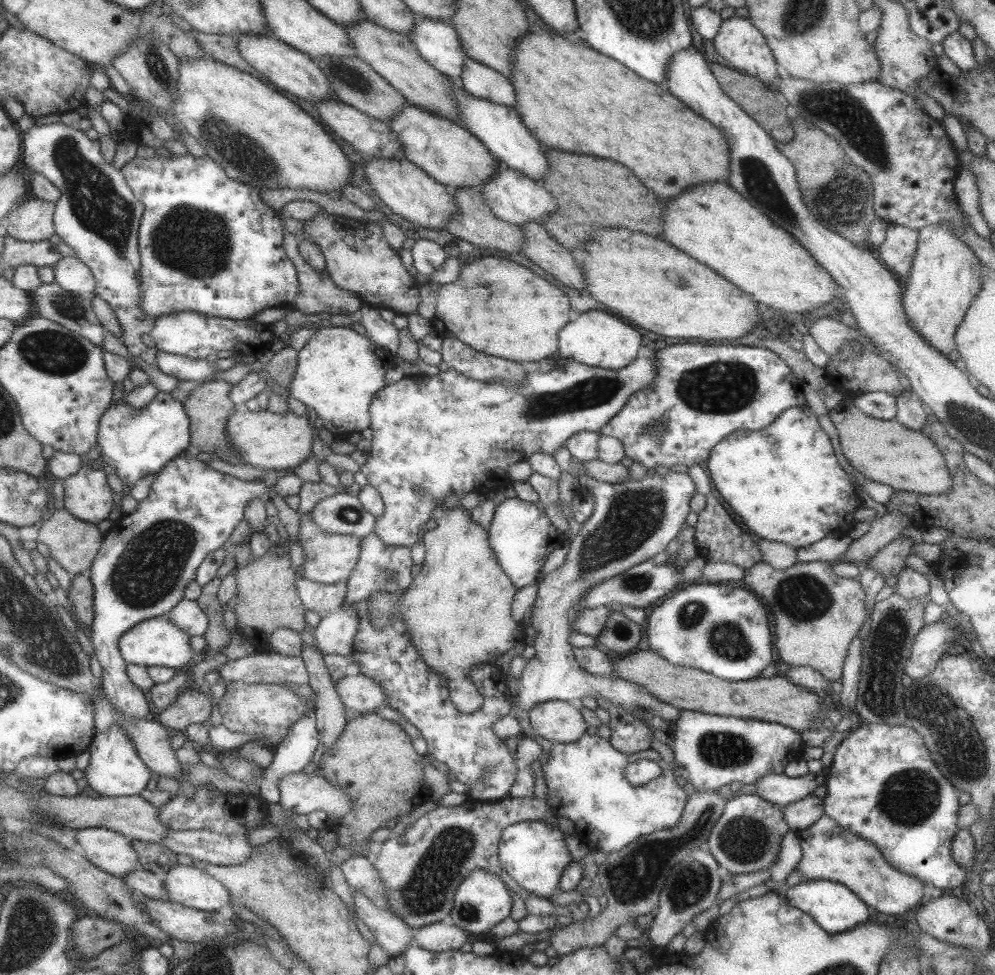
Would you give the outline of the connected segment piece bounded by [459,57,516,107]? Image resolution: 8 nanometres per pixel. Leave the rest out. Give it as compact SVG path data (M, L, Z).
M472 58L465 61L459 82L469 94L495 104L515 107L516 88L511 79Z

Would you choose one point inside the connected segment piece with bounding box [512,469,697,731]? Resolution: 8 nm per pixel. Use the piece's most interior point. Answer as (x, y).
(633, 521)

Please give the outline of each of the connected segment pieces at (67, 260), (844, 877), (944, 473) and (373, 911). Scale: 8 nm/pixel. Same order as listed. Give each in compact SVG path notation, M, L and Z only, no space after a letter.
M63 256L54 266L55 282L64 290L92 300L96 294L96 279L91 268L76 256Z
M826 813L805 829L796 830L802 847L802 860L796 870L804 880L831 880L846 885L864 903L884 914L904 914L920 906L924 896L924 883L914 875L902 873L886 861L874 843L843 829Z
M848 399L838 408L830 409L828 414L839 434L845 457L854 469L866 474L870 480L887 484L894 490L928 495L946 493L954 486L944 455L938 450L938 445L924 433L907 429L895 418L872 418L862 412L853 400Z
M351 889L351 894L356 916L368 926L376 942L391 957L404 954L408 945L412 943L411 927L388 908L382 908L370 901L364 893Z

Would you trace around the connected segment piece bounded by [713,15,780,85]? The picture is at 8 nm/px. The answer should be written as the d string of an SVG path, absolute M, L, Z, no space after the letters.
M735 15L723 20L720 31L713 40L716 51L730 63L729 67L738 69L746 75L757 77L765 84L774 85L780 80L776 58L768 47L764 35L752 24L750 18Z

